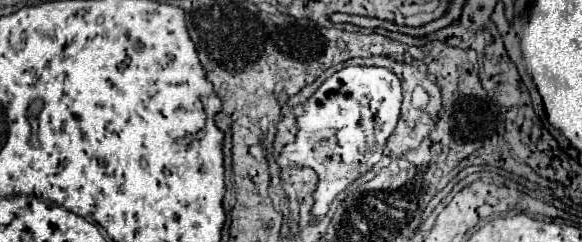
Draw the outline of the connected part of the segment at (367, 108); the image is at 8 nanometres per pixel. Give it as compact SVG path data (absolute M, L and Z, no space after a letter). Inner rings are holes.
M350 66L326 78L306 106L294 108L300 130L296 140L284 146L284 154L292 166L310 166L318 172L320 182L312 208L316 218L324 218L336 194L346 190L358 174L370 170L382 158L384 142L398 122L400 104L400 80L390 70ZM320 130L336 130L336 134L330 140L322 140Z

